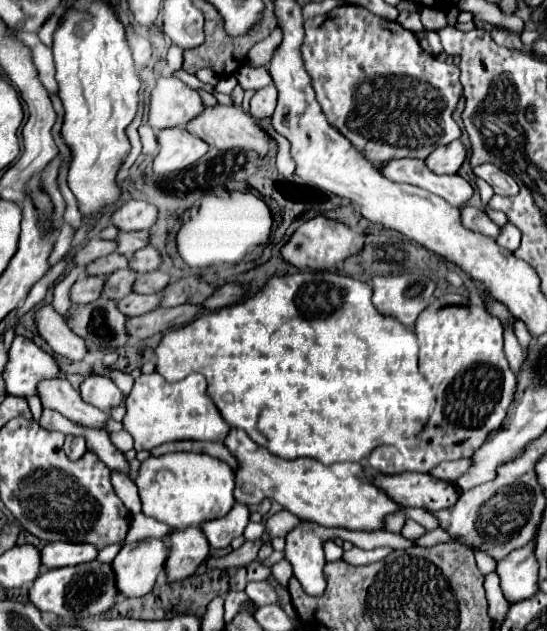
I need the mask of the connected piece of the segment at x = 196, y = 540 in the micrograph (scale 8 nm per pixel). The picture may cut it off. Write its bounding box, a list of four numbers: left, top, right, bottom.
[166,527,210,583]

